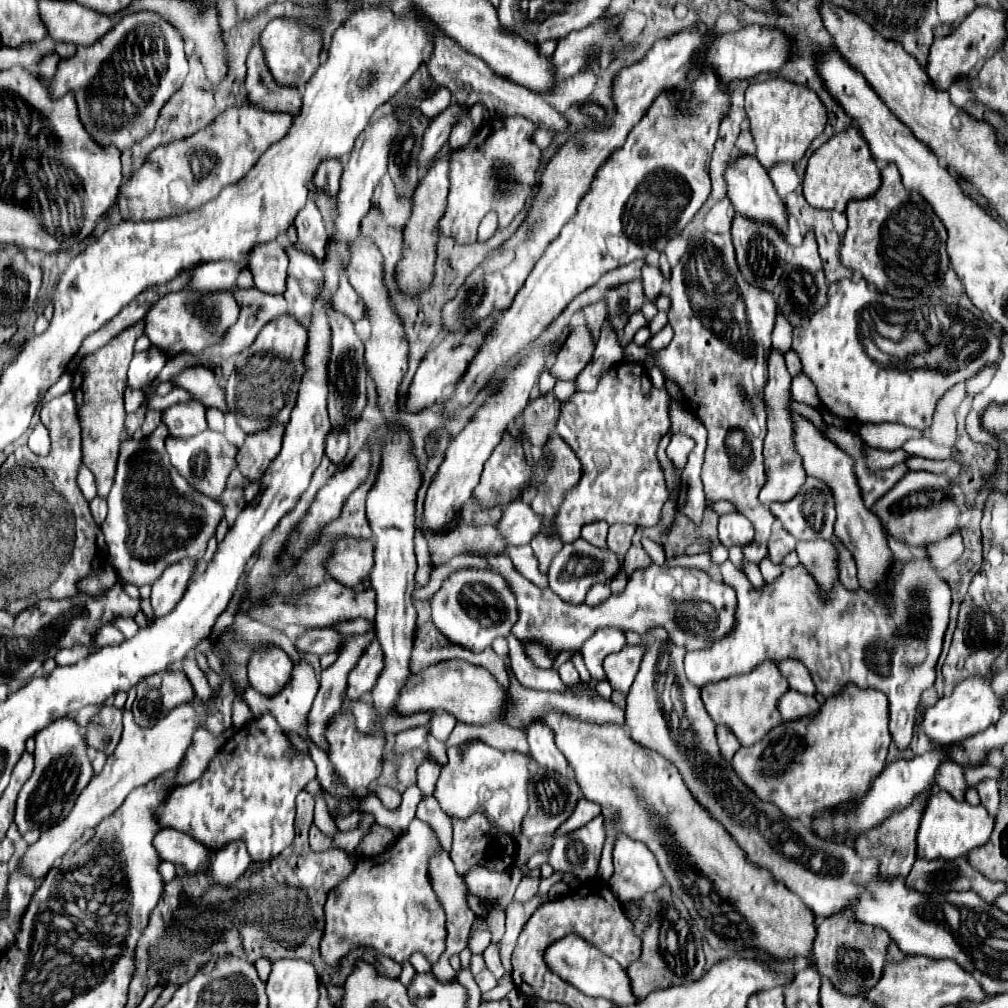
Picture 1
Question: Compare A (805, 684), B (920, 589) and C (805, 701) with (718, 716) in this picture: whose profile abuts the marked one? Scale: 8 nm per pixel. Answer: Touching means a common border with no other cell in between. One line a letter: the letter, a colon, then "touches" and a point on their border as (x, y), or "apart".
A: touches (782, 674)
B: touches (741, 673)
C: touches (777, 703)

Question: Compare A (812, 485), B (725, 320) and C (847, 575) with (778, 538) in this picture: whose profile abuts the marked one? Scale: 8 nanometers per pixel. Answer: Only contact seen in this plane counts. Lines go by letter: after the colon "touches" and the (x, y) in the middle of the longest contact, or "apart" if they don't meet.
A: touches (790, 534)
B: touches (766, 547)
C: apart

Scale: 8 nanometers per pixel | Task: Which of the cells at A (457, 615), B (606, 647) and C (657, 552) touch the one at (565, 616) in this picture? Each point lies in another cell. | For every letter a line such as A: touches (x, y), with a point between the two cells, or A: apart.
A: touches (515, 598)
B: touches (596, 631)
C: touches (659, 564)

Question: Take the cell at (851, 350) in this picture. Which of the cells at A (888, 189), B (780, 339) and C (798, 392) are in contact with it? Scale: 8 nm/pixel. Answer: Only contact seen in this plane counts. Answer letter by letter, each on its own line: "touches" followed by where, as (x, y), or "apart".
A: touches (876, 290)
B: touches (791, 337)
C: touches (814, 386)

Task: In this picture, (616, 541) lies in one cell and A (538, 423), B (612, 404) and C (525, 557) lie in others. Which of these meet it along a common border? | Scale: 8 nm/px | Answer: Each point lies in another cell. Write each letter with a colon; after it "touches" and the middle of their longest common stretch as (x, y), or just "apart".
A: apart
B: touches (625, 523)
C: apart

